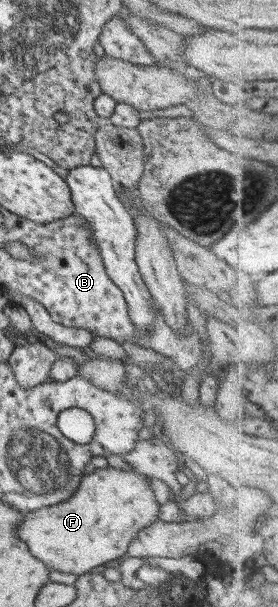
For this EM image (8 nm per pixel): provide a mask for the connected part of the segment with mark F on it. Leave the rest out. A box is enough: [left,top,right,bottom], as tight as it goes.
[18,469,159,575]

